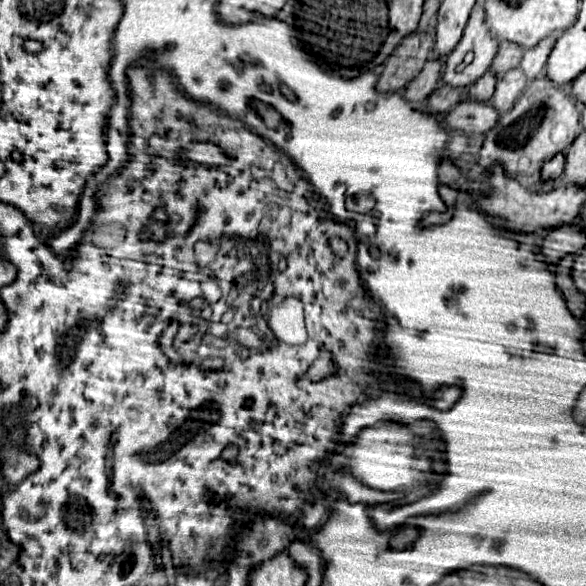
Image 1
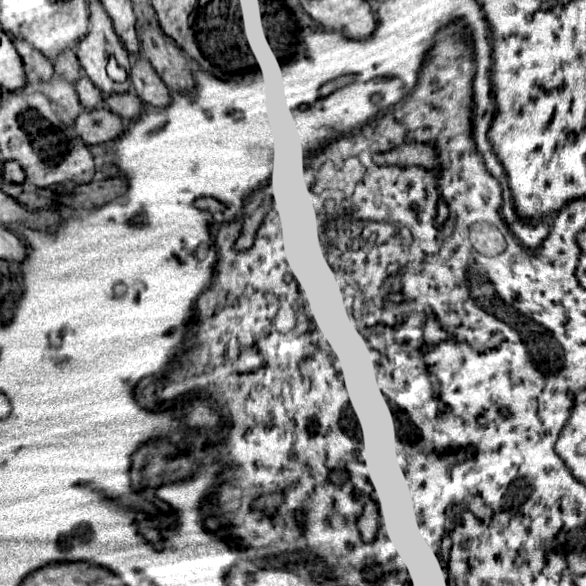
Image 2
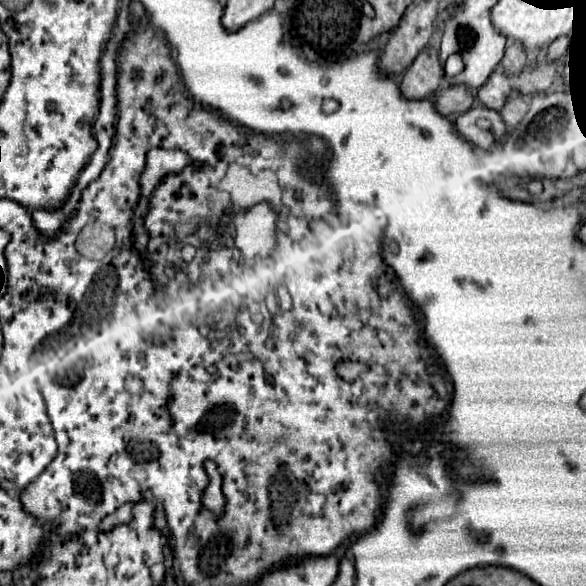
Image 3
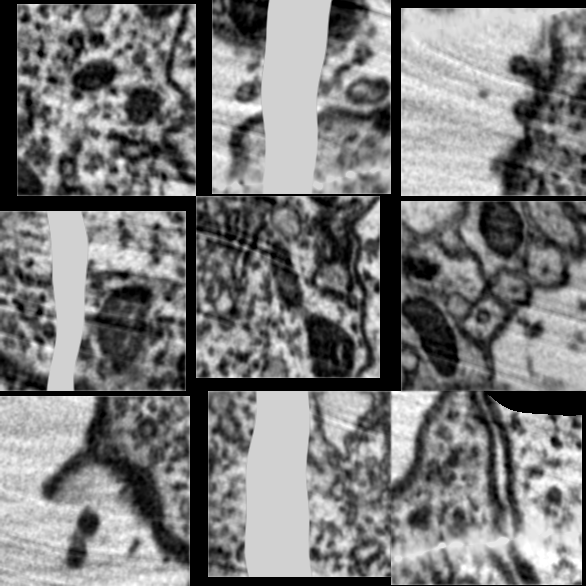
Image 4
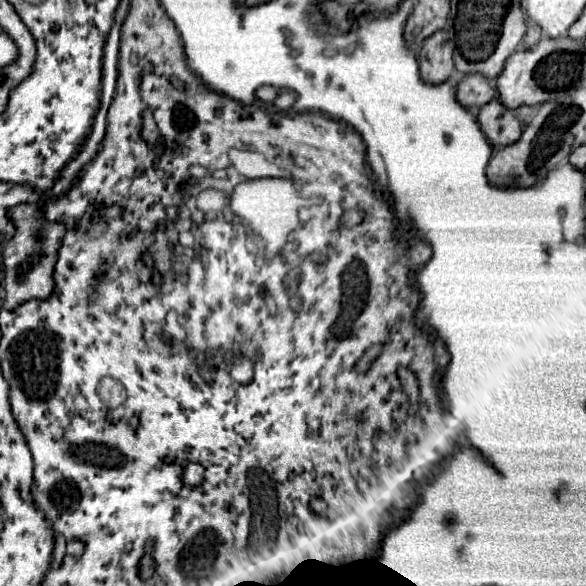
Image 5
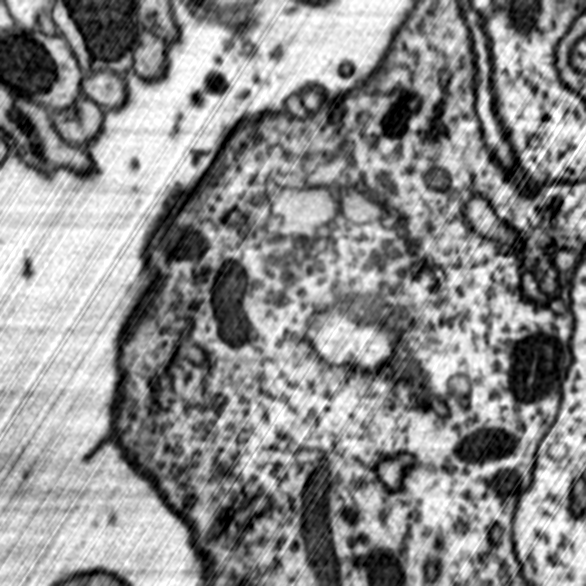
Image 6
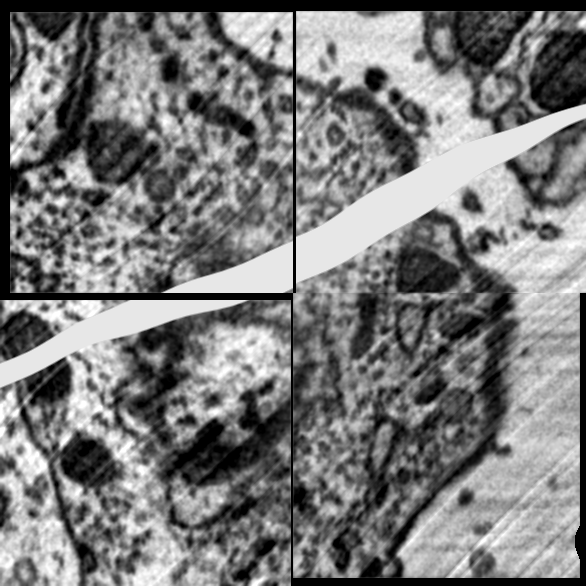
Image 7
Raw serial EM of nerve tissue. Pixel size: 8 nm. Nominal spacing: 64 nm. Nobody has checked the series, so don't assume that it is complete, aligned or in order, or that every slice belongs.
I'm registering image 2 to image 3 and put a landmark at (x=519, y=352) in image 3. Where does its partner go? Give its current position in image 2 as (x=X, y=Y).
(x=75, y=358)

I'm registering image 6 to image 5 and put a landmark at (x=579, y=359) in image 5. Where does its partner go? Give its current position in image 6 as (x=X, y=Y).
(x=6, y=363)

